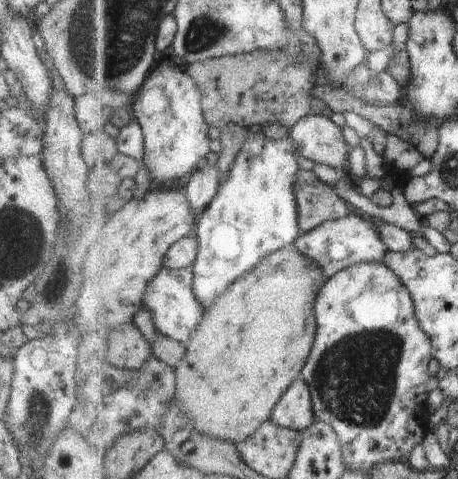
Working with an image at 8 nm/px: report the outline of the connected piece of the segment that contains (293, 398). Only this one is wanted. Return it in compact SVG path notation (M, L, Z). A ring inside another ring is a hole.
M301 378L289 394L285 394L285 402L277 406L277 414L273 421L279 426L293 430L305 431L318 420L313 406L313 395L309 383Z

